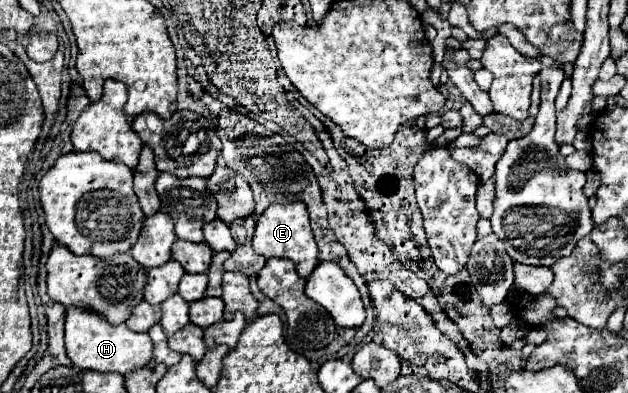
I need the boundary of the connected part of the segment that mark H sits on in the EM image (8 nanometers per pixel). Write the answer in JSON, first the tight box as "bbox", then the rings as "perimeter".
{"bbox":[65,308,153,374],"perimeter":[[[69,308],[65,320],[65,350],[75,366],[81,370],[93,372],[119,372],[129,374],[147,366],[153,356],[153,344],[147,334],[139,334],[129,330],[125,324],[111,326],[103,316],[95,312],[87,312],[83,308]]]}

